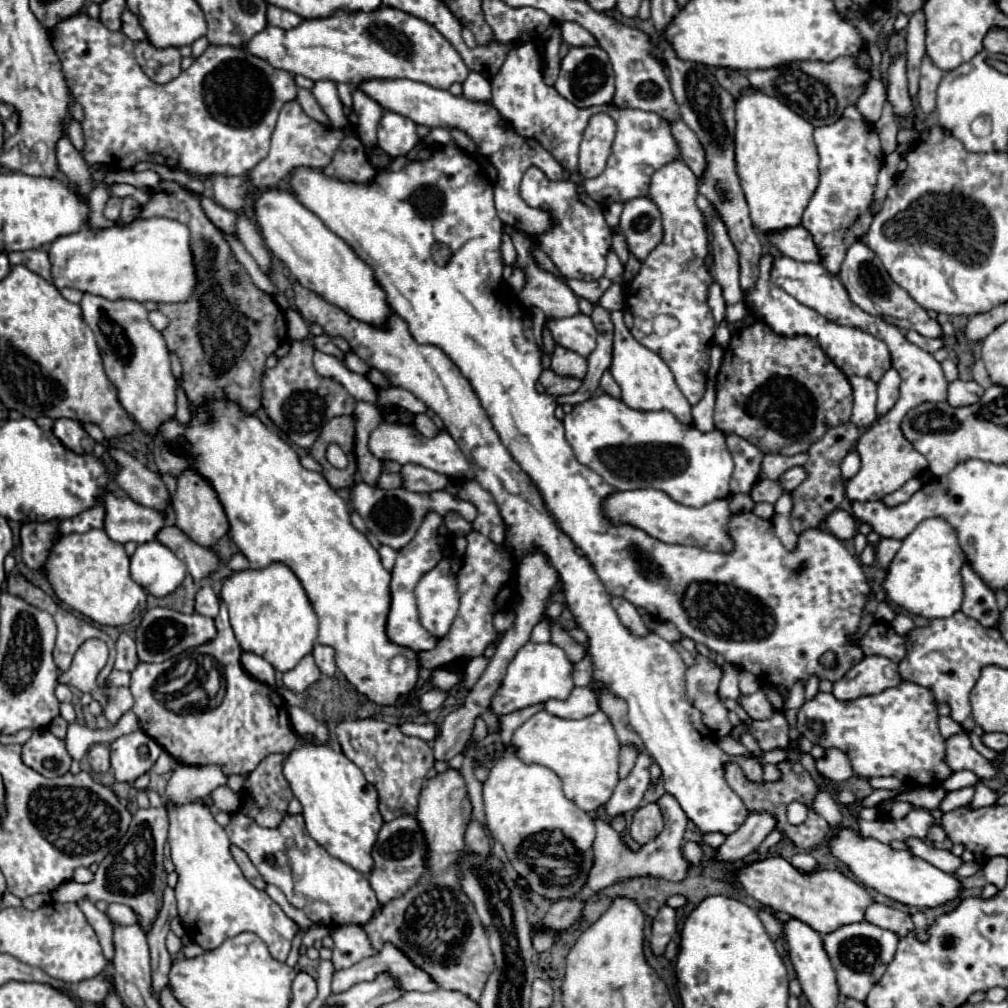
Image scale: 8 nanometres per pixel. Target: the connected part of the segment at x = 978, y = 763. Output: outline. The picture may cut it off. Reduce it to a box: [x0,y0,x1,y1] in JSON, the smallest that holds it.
[944,732,996,780]

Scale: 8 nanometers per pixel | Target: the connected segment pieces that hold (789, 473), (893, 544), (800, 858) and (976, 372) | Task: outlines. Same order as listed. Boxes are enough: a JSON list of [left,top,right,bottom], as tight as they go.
[[780,468,806,492],[876,538,900,570],[790,852,816,872],[972,360,992,388]]

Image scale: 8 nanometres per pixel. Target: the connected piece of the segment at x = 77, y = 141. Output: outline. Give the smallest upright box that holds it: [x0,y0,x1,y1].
[66,120,84,152]

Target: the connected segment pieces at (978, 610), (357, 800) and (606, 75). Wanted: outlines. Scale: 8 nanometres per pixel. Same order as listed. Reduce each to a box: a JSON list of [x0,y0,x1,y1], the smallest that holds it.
[[960,564,1000,628],[282,734,384,874],[554,46,614,108]]

